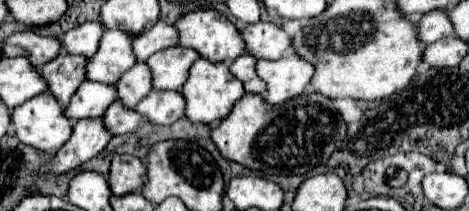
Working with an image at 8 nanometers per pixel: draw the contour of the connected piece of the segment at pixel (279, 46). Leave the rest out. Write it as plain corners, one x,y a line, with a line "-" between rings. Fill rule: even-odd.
256,22
240,30
246,52
258,60
278,60
290,48
290,36
270,22

